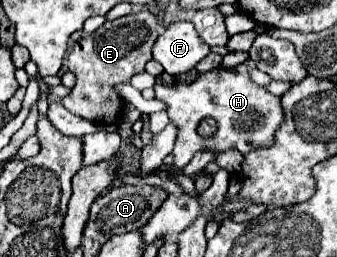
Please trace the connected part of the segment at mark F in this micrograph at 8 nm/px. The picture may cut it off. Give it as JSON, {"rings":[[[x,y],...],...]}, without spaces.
{"rings":[[[176,21],[154,43],[154,59],[170,75],[182,75],[210,53],[190,21]]]}

